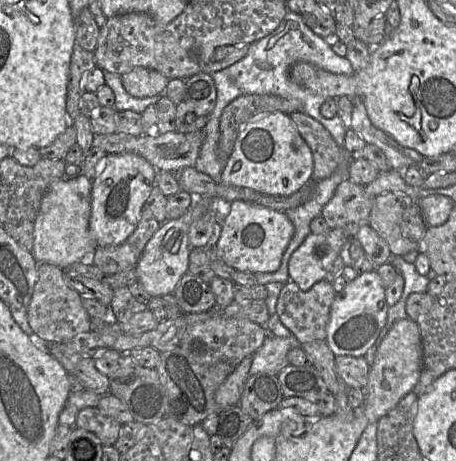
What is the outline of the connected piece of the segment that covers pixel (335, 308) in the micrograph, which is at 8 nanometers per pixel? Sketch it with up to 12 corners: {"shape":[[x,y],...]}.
{"shape":[[376,270],[336,293],[326,326],[335,355],[361,357],[386,323]]}

